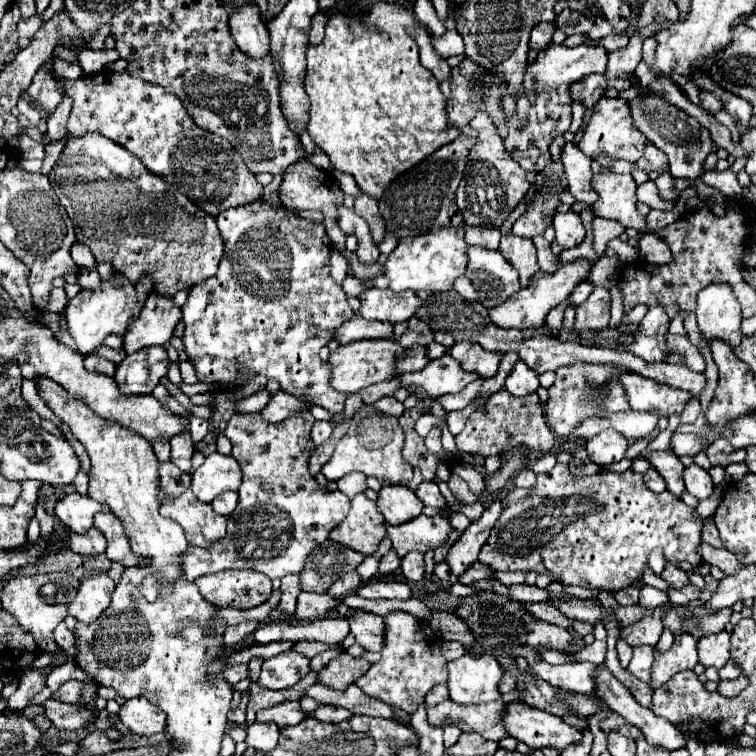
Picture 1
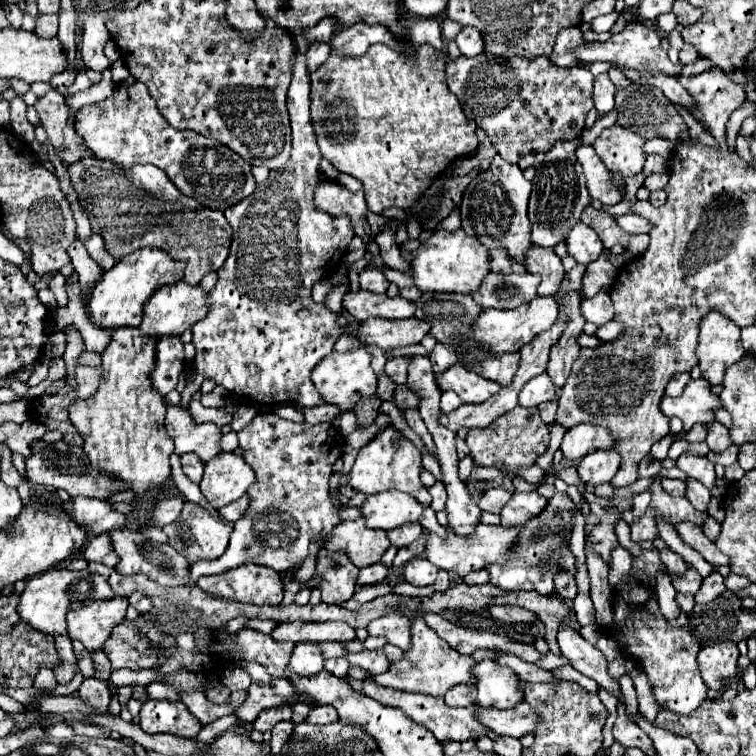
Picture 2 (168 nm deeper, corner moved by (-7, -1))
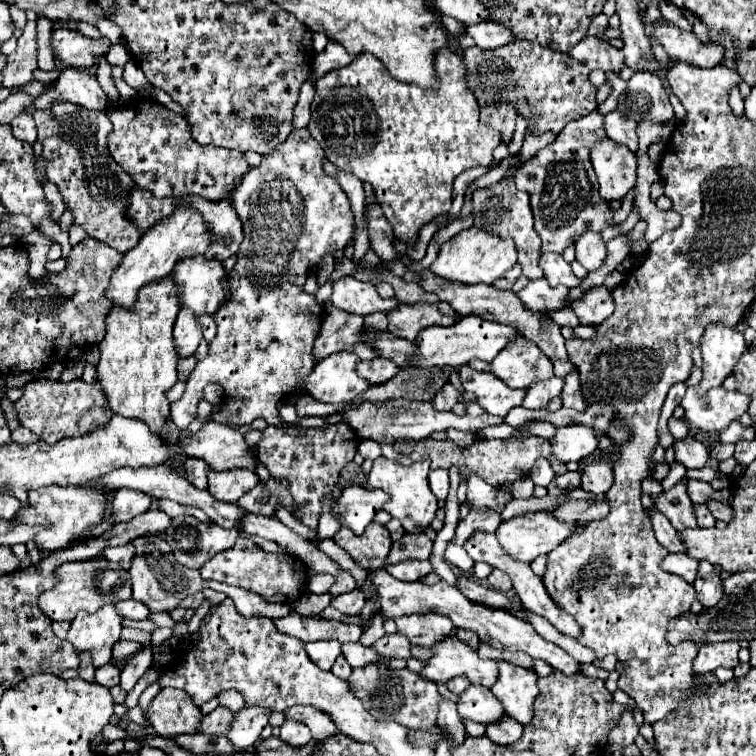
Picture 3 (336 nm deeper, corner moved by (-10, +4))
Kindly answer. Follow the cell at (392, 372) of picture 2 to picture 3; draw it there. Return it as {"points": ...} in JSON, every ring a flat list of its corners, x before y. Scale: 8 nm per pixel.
{"points":[[373,358,373,360,359,360,357,374,361,378,367,378,371,386,375,384,385,384,399,372,399,366,395,366,391,360,385,358]]}

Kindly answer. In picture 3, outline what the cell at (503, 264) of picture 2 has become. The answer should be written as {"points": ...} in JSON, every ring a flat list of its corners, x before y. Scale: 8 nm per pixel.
{"points":[[515,264,507,274,503,274,499,280,495,280,493,284,495,284,495,288,499,288,499,290,511,290,511,286,517,282,517,278,521,276,521,266,519,264]]}

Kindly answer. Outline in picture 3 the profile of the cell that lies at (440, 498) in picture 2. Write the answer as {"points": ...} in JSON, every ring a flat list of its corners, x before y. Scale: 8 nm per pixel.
{"points":[[431,470,429,472,429,484,437,500,445,500,449,492,449,472,447,470]]}

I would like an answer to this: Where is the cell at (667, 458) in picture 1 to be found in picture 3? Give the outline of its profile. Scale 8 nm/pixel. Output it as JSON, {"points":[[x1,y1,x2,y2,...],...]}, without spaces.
{"points":[[707,502,711,514,717,518,717,520,723,520,723,522,731,522,733,518,733,510,729,504,721,504,721,502]]}

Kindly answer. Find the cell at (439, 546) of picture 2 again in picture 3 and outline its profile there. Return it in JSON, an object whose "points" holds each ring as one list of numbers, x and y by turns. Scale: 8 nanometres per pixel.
{"points":[[537,512,537,514,527,514,521,518,501,522,501,526,497,528,495,534,499,538,499,544,507,550,509,556,523,560,523,562,533,562,537,556,549,554,551,550,555,550,555,546,563,544,567,538,571,538,579,532,583,532,581,524,563,524,551,512]]}

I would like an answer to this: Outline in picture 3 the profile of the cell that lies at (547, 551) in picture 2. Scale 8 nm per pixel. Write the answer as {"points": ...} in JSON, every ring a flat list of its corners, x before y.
{"points":[[493,570,489,576,487,576,487,582,493,590,499,590,499,592,509,592,511,590,511,578,507,578,507,574,503,574,501,570]]}

